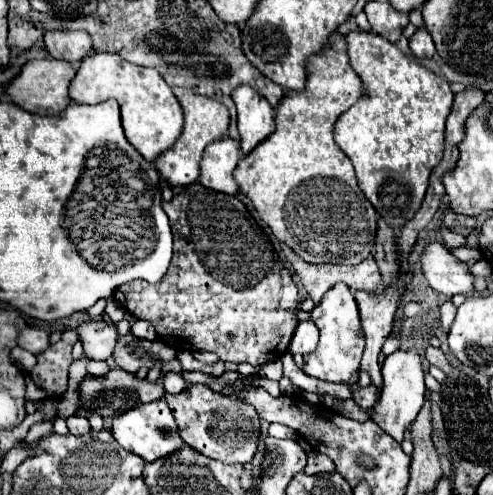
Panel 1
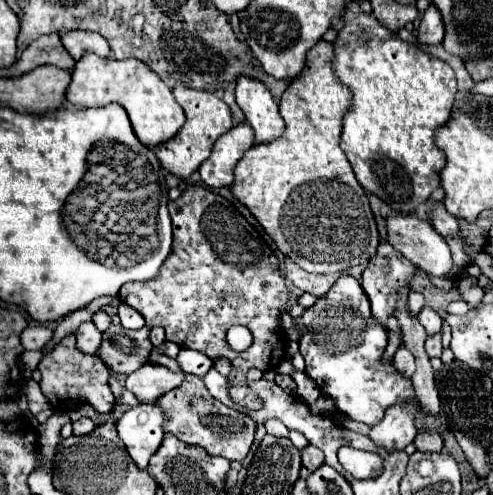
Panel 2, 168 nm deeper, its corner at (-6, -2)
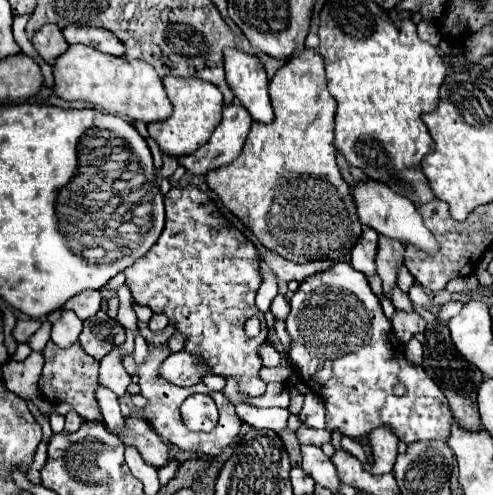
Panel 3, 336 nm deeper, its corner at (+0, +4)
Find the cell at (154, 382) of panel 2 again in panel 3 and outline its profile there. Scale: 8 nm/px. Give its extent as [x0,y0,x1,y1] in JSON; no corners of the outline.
[160,352,202,386]

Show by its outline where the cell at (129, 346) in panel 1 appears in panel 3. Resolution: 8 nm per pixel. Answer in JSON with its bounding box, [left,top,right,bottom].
[80,312,126,360]

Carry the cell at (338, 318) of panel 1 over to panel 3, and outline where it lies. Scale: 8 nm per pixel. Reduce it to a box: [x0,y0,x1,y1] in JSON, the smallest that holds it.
[286,262,452,444]

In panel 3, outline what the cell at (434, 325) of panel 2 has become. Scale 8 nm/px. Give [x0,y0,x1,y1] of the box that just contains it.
[392,288,414,312]

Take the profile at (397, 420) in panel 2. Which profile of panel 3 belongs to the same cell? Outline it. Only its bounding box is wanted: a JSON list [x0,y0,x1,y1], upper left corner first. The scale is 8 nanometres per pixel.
[368,424,400,474]

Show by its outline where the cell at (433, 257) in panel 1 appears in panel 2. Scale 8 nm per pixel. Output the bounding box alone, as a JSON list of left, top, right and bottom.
[386,212,452,276]

